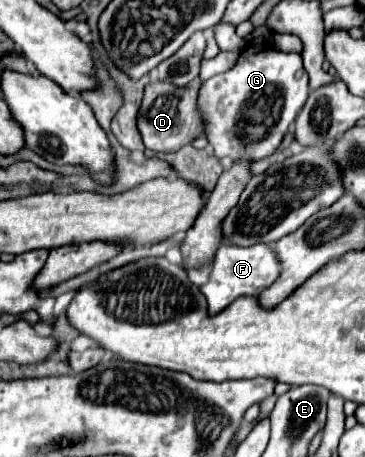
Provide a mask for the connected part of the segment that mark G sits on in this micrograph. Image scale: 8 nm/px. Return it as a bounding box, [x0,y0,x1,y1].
[198,44,308,162]

